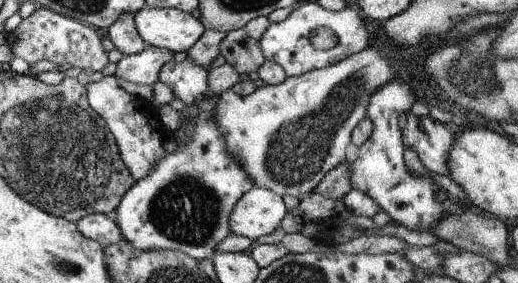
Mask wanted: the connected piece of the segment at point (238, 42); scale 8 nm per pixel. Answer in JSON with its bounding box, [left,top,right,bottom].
[218,16,270,75]

